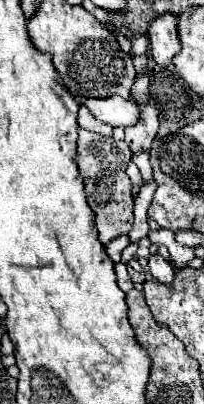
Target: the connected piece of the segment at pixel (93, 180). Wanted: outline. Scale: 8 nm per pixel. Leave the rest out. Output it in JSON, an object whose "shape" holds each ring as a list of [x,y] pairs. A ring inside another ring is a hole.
{"shape":[[[80,130],[78,148],[76,148],[76,164],[84,178],[86,198],[96,214],[96,228],[100,232],[100,242],[106,246],[110,240],[128,234],[132,228],[132,206],[130,200],[130,178],[126,176],[126,168],[130,164],[132,150],[124,142],[116,142],[112,136],[94,134],[88,130]]]}

